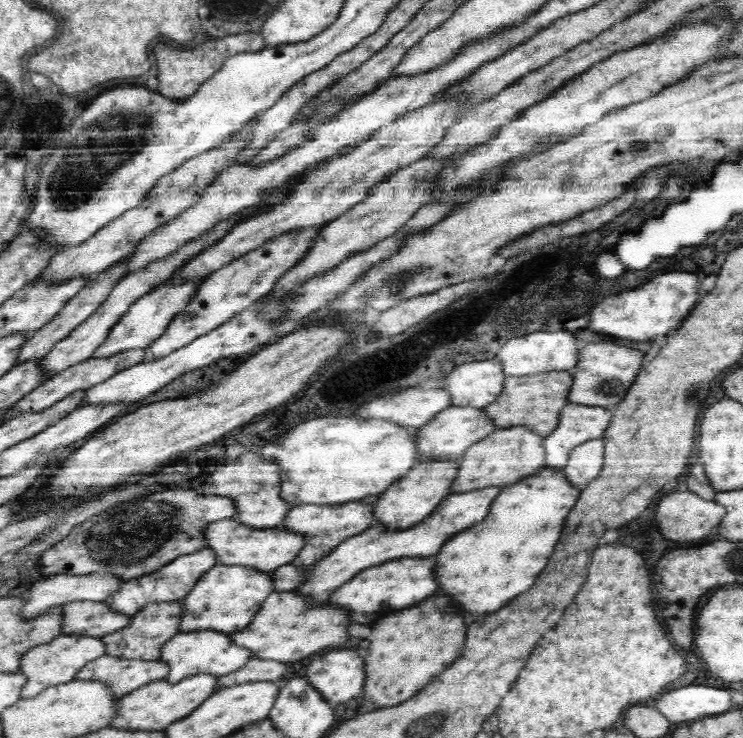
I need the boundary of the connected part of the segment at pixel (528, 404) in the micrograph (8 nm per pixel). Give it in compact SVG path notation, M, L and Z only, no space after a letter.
M550 371L528 376L505 376L501 393L492 401L492 404L488 404L483 410L496 428L525 427L532 433L536 433L537 436L544 438L557 427L560 412L568 404L567 394L572 383L573 375L570 371Z

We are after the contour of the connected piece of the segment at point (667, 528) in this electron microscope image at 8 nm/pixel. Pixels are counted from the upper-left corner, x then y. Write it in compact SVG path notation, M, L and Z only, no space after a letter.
M670 492L660 498L654 518L662 536L670 540L696 540L708 536L725 514L723 506L692 492Z

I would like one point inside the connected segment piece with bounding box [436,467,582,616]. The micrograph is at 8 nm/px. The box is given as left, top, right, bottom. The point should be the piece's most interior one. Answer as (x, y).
(483, 568)

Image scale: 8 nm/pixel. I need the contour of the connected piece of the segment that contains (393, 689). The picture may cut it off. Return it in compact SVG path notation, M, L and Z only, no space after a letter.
M430 596L422 600L414 608L406 608L398 614L392 614L372 626L372 636L370 636L370 646L368 646L368 656L366 656L366 688L364 688L364 700L370 700L380 706L394 706L402 700L408 700L416 692L420 692L432 676L438 676L440 672L446 670L446 664L462 652L462 640L466 640L466 624L462 616L452 614L450 604L442 600L442 596Z

